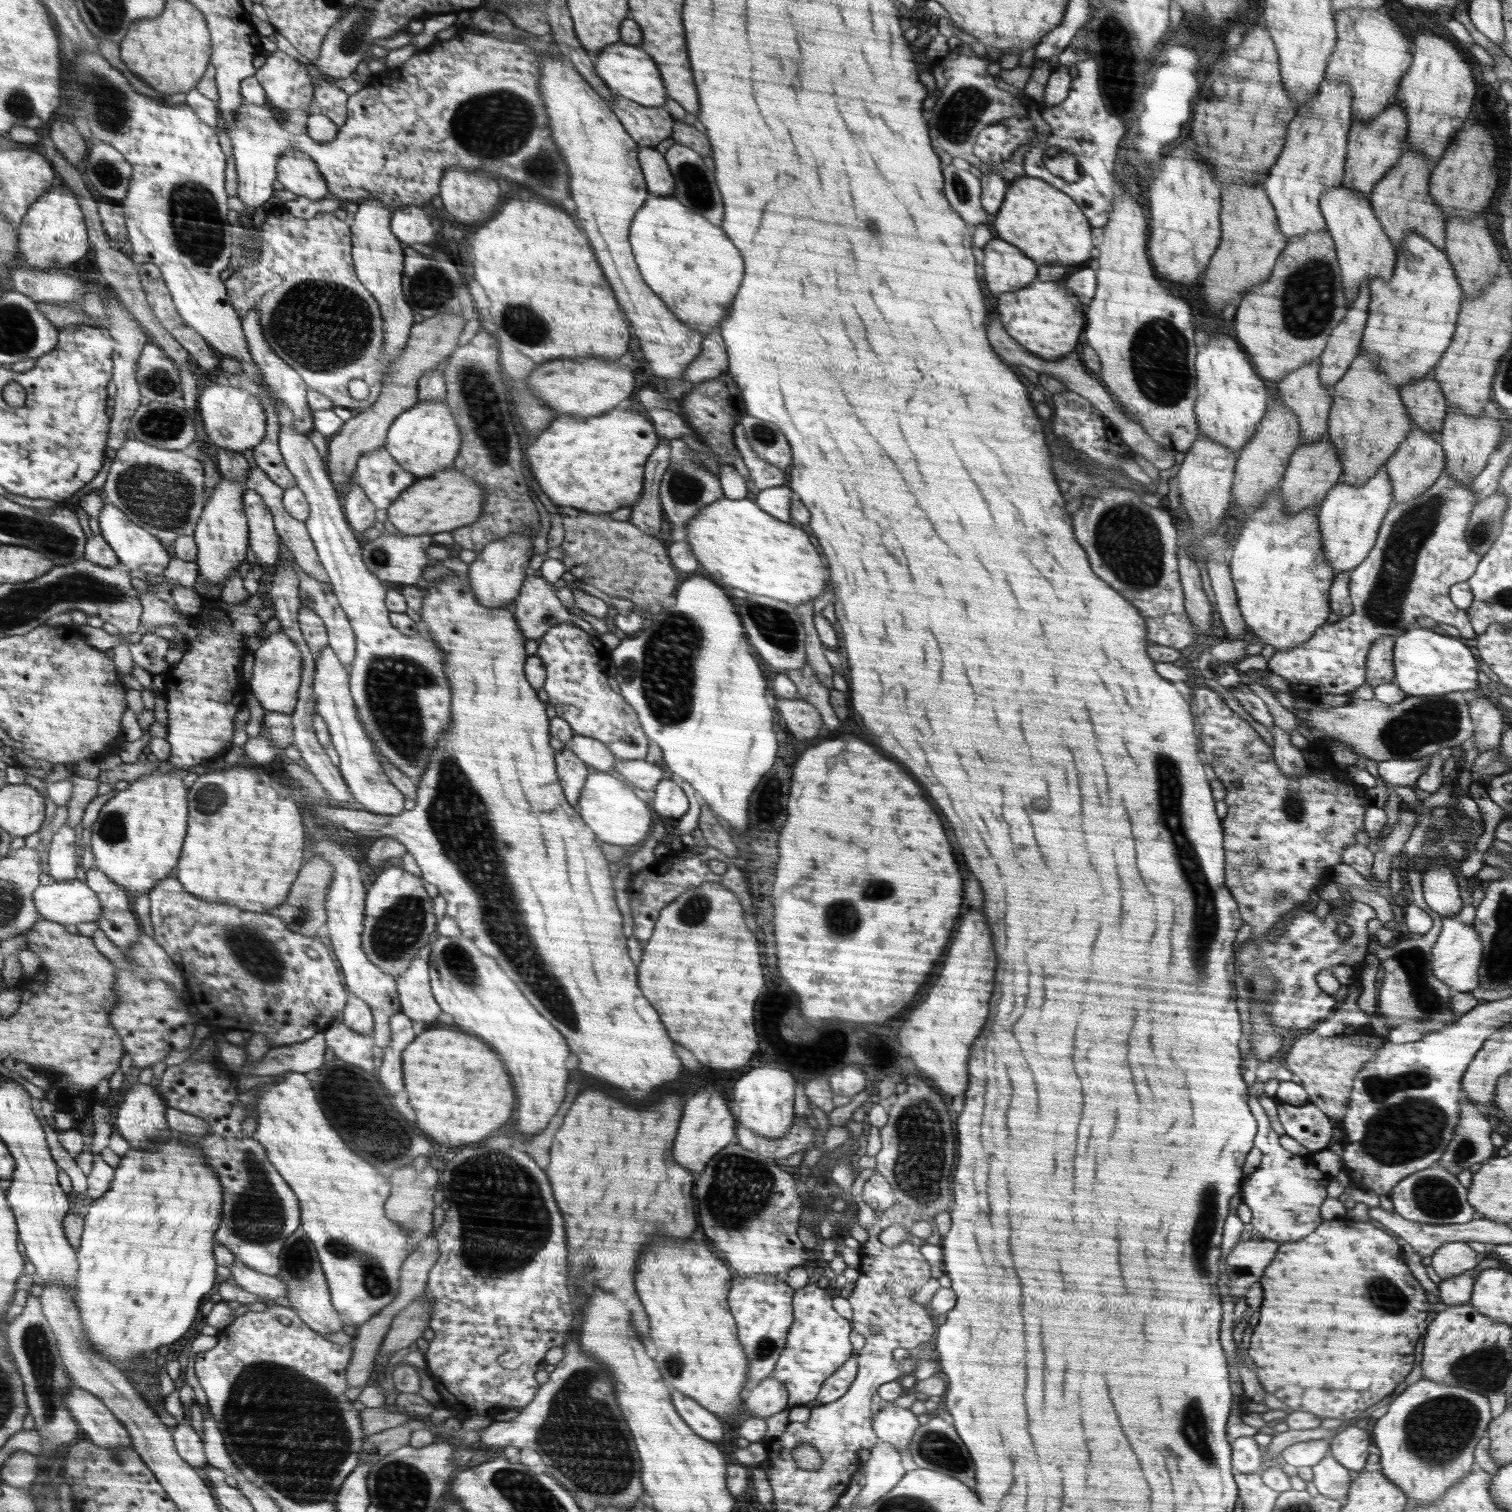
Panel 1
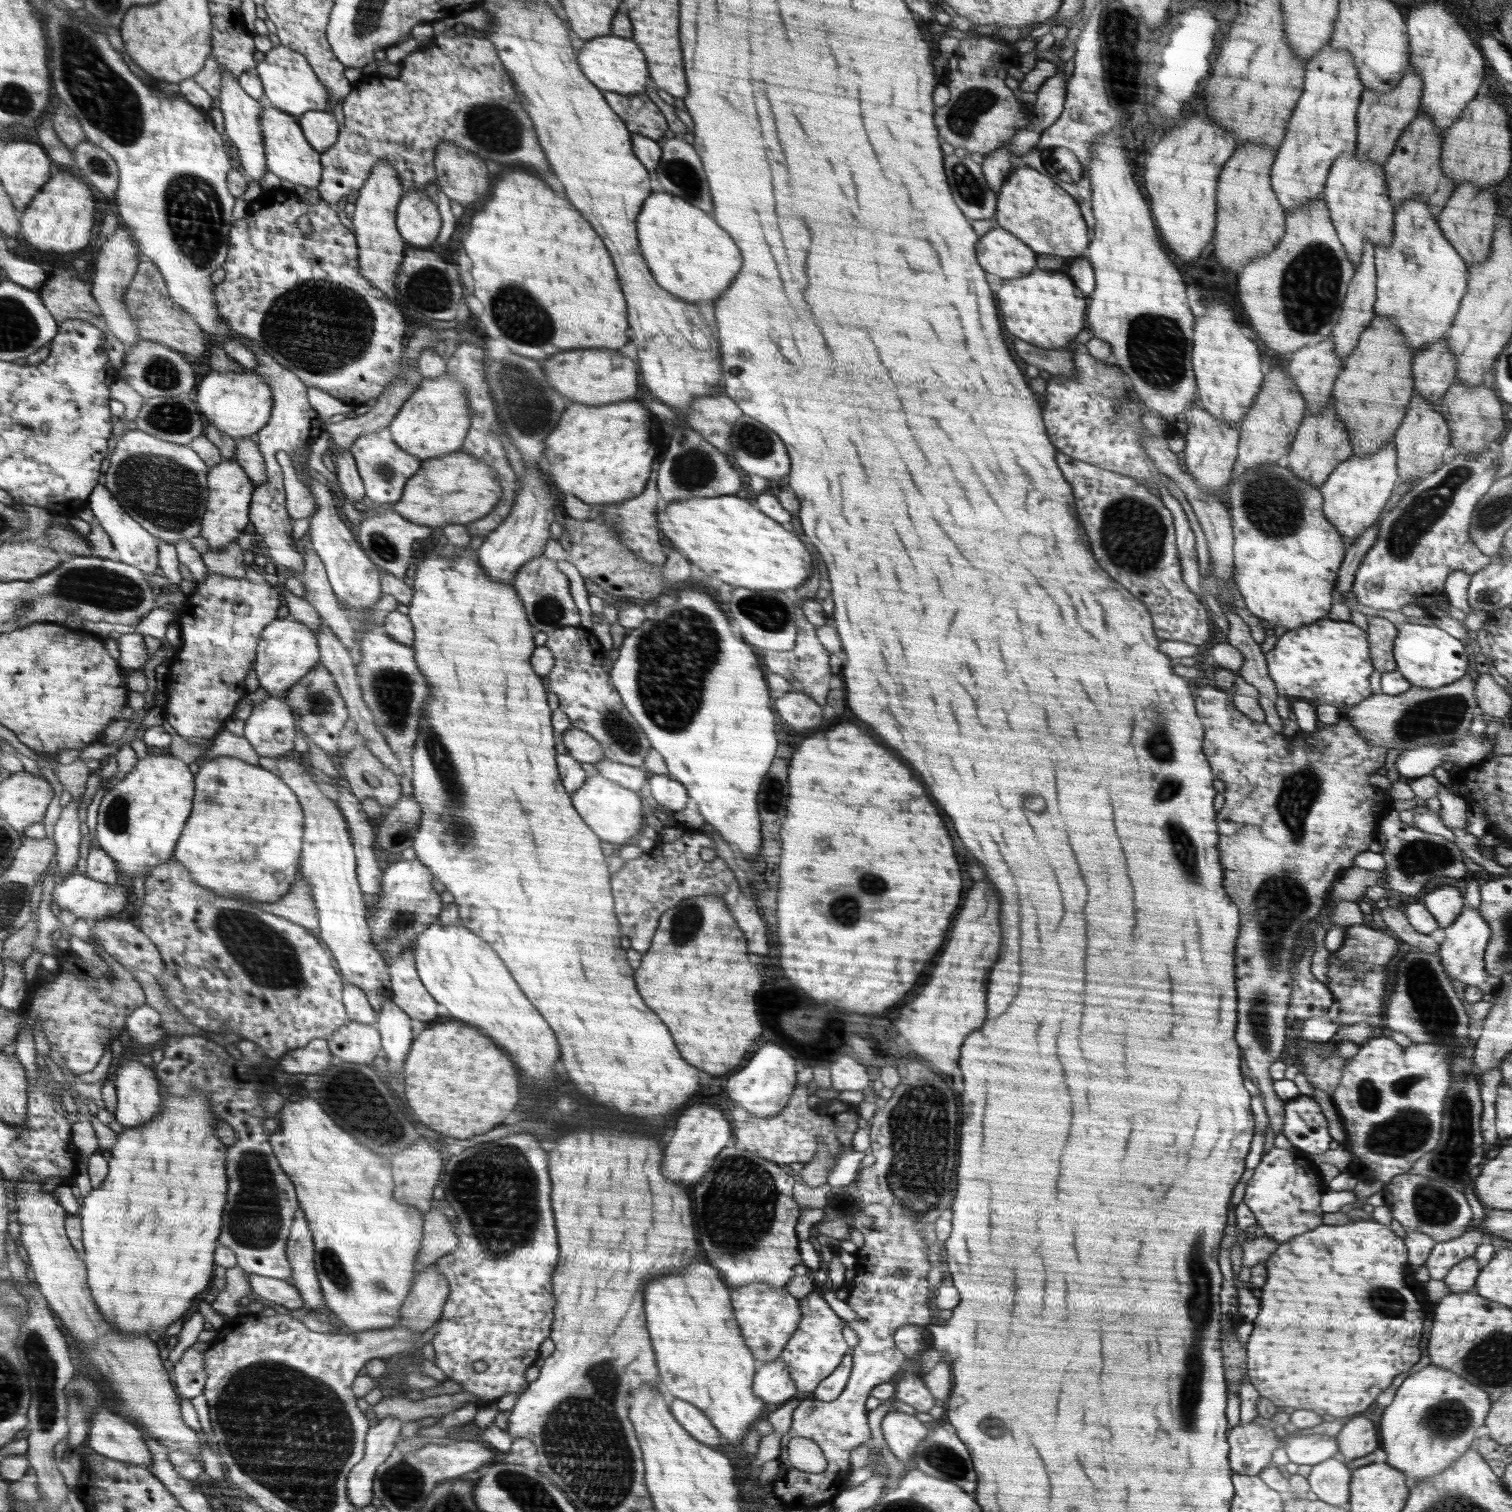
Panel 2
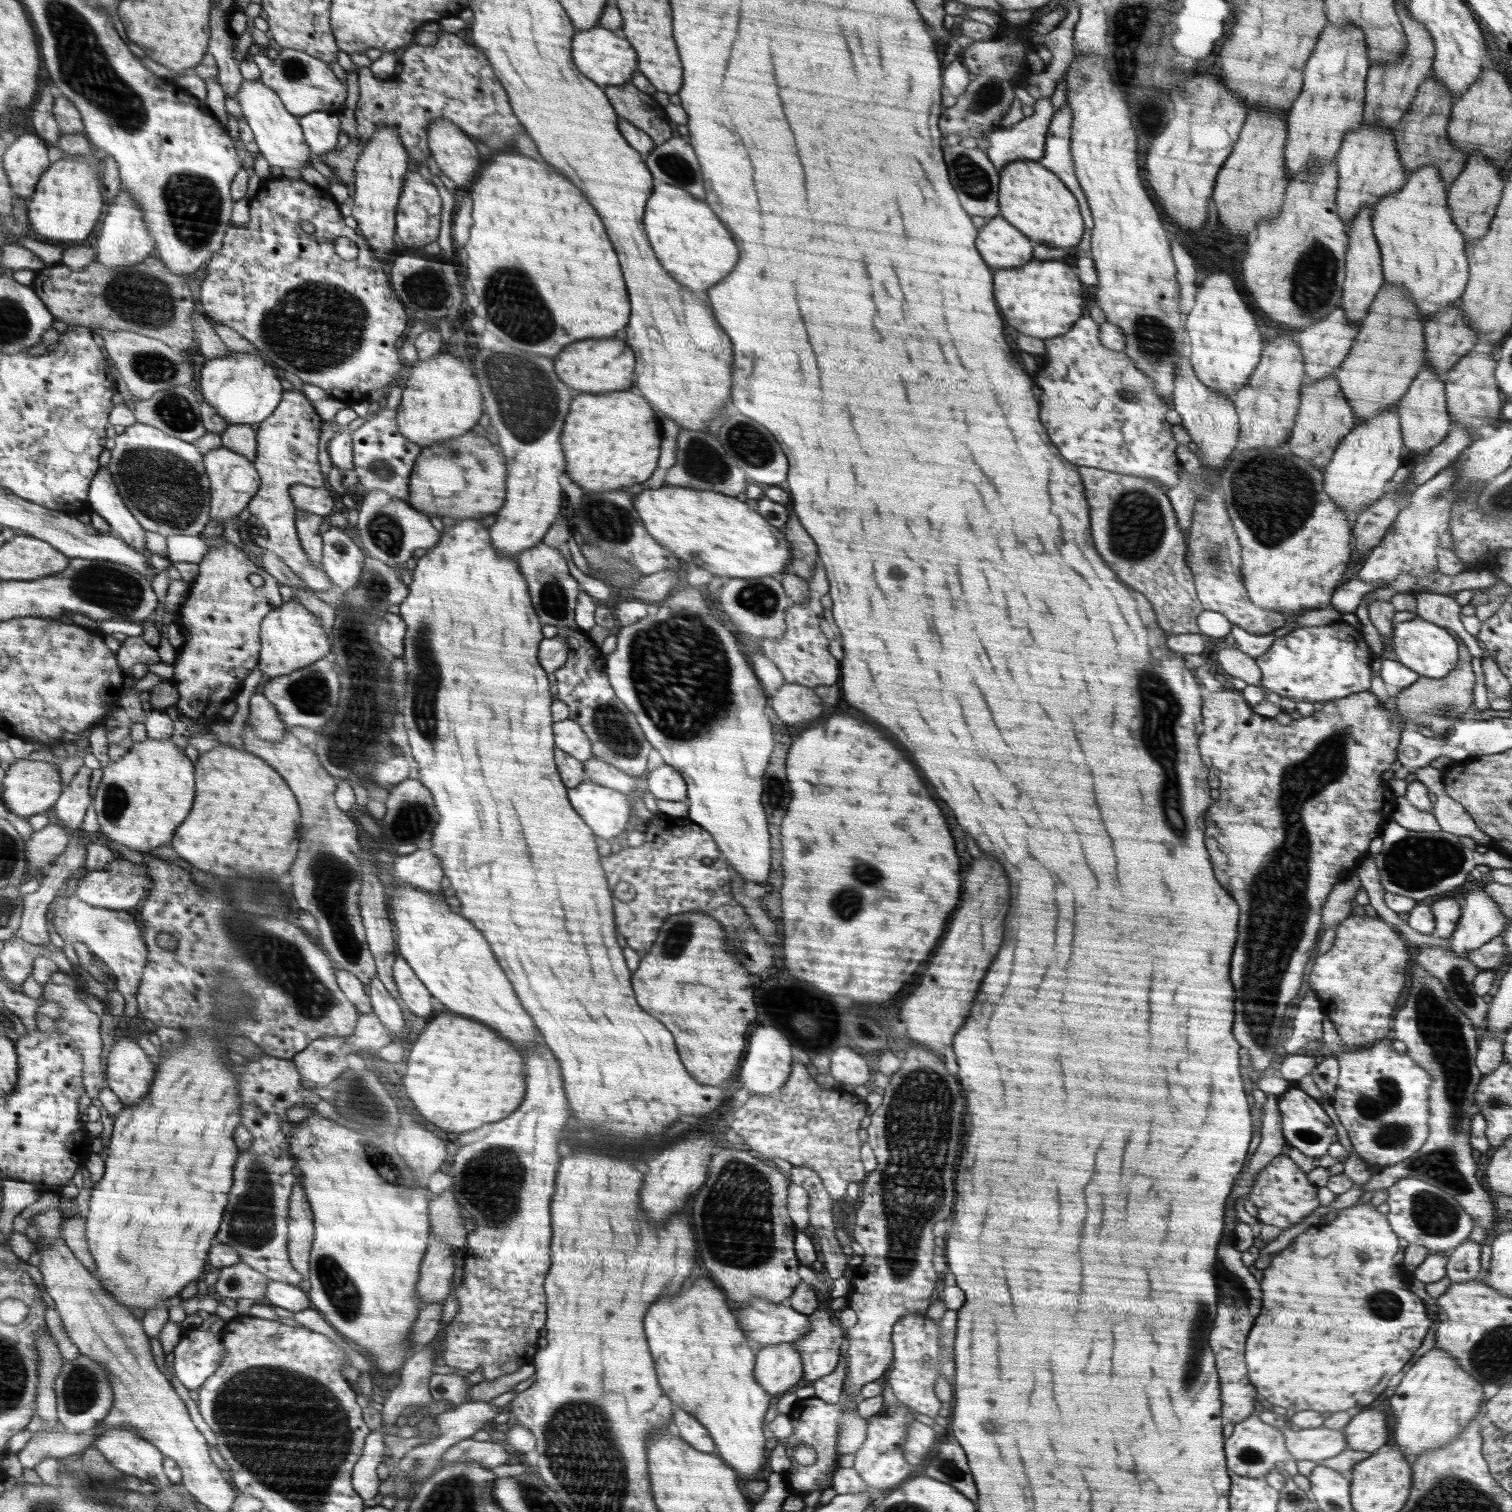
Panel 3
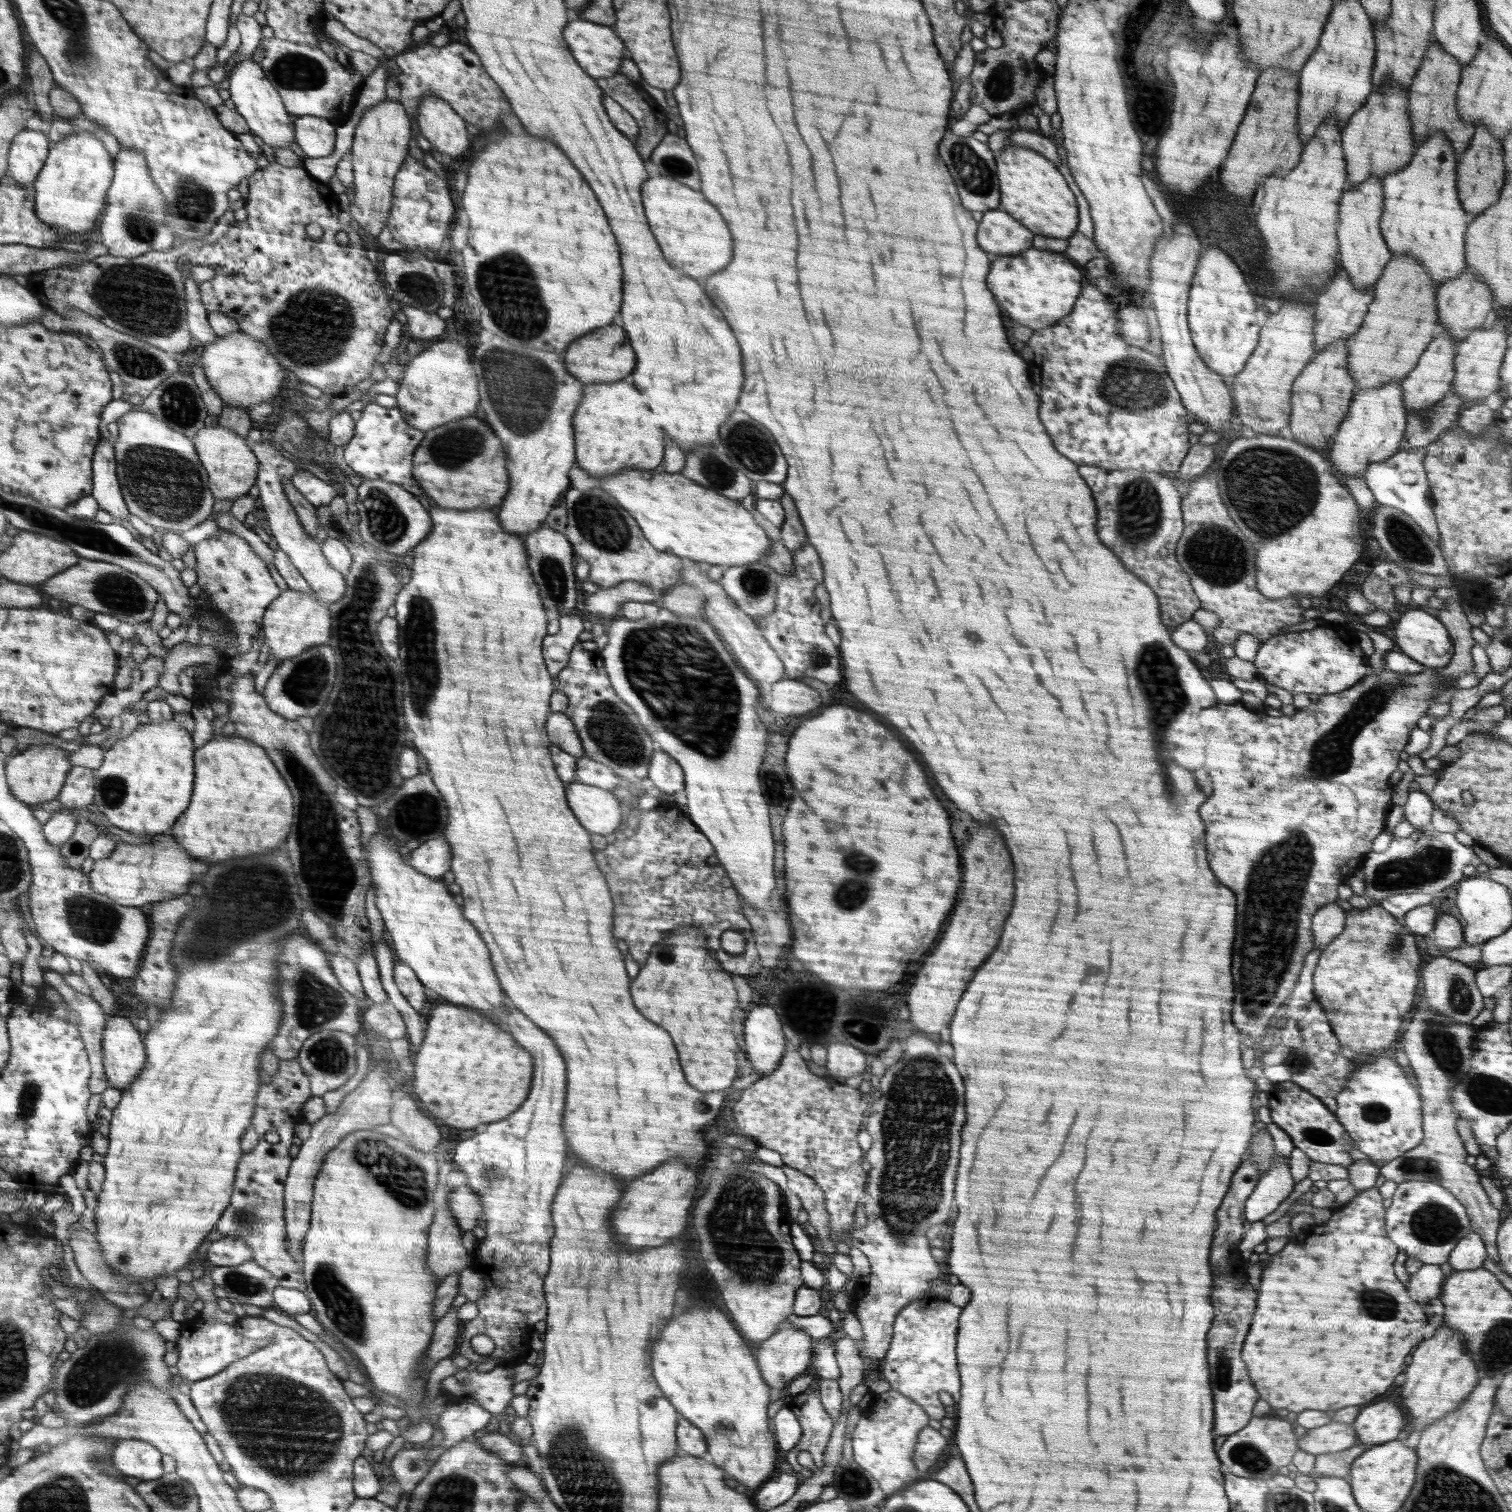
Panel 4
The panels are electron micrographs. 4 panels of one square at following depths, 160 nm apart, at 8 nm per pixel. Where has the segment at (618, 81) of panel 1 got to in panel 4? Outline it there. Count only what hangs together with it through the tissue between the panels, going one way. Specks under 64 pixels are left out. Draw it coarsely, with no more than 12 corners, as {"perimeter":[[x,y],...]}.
{"perimeter":[[578,20],[564,30],[593,79],[620,72],[624,42],[608,26]]}

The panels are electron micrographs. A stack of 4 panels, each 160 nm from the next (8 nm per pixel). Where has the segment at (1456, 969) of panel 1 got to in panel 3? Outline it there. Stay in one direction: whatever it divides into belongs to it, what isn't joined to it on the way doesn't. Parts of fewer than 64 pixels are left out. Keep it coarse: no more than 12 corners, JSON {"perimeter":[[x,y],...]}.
{"perimeter":[[1481,885],[1462,900],[1449,939],[1463,959],[1510,923]]}

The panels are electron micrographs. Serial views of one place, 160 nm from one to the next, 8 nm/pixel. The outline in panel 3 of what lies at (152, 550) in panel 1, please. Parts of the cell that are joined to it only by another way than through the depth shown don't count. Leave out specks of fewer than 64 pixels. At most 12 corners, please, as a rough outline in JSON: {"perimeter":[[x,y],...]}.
{"perimeter":[[109,467],[91,482],[91,512],[109,522],[136,552],[147,549],[144,527],[119,495]]}

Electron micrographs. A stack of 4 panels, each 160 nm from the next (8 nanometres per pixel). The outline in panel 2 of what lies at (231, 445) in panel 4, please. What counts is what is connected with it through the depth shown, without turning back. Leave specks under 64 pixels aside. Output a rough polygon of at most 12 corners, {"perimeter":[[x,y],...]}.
{"perimeter":[[232,459],[207,476],[199,536],[211,552],[248,524],[254,482]]}

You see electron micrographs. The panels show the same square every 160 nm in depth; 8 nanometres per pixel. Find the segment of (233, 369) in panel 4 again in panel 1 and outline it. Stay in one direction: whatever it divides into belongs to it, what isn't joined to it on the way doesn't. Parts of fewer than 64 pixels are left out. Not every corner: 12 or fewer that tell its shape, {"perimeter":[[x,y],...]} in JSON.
{"perimeter":[[202,383],[210,443],[242,453],[266,437],[266,408],[243,388]]}

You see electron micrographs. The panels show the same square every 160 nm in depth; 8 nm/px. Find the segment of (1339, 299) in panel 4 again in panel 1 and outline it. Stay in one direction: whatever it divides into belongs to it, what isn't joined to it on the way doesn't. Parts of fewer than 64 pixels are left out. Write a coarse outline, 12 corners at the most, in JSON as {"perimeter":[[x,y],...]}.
{"perimeter":[[1320,359],[1278,382],[1297,416],[1300,445],[1327,435],[1330,388]]}

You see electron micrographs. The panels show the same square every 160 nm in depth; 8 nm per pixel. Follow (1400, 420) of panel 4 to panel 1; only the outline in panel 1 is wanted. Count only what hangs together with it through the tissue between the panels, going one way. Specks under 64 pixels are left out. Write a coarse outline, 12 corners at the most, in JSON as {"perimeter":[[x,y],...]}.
{"perimeter":[[1385,466],[1337,482],[1318,508],[1325,561],[1360,566],[1393,504]]}

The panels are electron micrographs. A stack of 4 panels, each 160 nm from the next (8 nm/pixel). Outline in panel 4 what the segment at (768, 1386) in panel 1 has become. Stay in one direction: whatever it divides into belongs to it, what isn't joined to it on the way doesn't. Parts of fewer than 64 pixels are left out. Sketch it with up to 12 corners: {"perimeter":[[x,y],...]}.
{"perimeter":[[787,1326],[759,1345],[764,1382],[782,1391],[808,1368],[814,1339]]}

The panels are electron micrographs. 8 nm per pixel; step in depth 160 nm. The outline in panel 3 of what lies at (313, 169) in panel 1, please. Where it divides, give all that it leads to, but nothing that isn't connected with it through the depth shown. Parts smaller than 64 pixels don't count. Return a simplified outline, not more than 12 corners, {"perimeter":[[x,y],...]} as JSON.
{"perimeter":[[260,79],[234,98],[269,166],[310,165],[299,119]]}

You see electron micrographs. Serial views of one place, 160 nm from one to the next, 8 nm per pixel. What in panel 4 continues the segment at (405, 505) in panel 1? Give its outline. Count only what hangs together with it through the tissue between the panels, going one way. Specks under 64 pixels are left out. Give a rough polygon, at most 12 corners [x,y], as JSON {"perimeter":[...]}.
{"perimeter":[[476,414],[427,430],[413,475],[444,508],[490,510],[506,452]]}

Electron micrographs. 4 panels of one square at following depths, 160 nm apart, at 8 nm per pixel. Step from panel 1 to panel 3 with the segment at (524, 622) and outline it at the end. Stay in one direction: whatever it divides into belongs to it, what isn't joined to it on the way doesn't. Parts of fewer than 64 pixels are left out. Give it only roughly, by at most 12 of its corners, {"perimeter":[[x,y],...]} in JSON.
{"perimeter":[[544,543],[516,557],[540,622],[575,626],[578,582]]}

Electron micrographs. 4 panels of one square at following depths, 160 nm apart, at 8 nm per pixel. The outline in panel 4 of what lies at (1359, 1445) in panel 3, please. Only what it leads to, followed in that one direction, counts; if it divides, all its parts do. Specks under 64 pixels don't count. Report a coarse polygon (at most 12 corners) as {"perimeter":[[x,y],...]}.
{"perimeter":[[1394,1402],[1363,1408],[1353,1422],[1358,1444],[1396,1439],[1408,1421]]}

